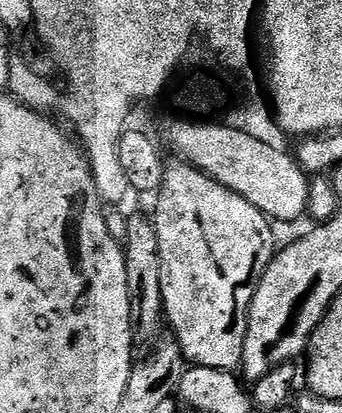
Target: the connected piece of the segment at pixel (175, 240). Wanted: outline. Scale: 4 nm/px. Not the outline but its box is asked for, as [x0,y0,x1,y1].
[156,161,278,370]

